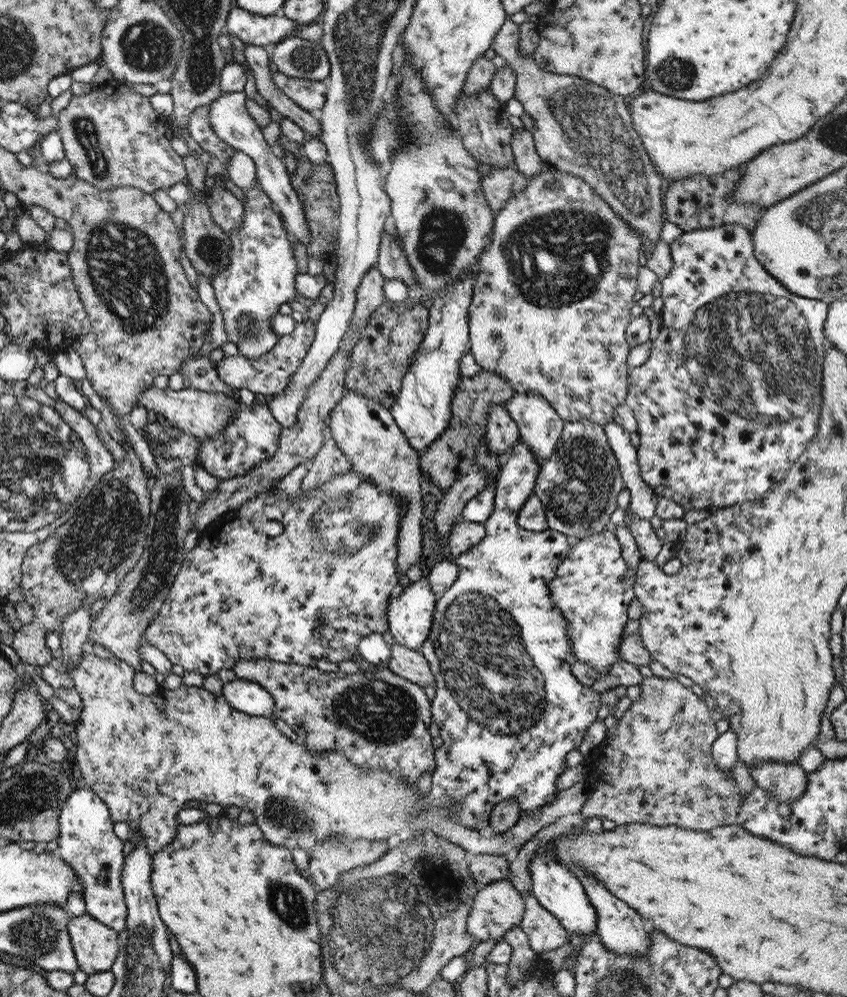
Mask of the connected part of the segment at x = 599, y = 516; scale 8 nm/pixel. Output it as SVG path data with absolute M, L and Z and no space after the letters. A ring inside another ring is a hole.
M590 420L564 421L561 436L555 444L554 451L539 464L539 472L535 477L535 486L532 490L532 494L543 505L548 531L561 533L569 541L576 542L576 540L591 537L591 534L601 532L605 528L609 515L617 508L615 498L624 488L617 461L613 458L614 454L599 424Z

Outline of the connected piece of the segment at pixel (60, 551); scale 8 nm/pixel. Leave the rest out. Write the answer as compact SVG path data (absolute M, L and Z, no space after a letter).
M126 438L121 446L125 451L123 461L115 461L113 468L82 500L81 506L74 507L75 516L56 526L45 541L25 551L20 564L19 587L34 616L27 624L15 625L10 645L22 662L33 666L52 662L51 652L45 645L45 633L55 630L59 635L63 619L72 610L78 606L91 606L95 600L105 596L105 580L116 576L118 585L143 552L150 511L150 482Z

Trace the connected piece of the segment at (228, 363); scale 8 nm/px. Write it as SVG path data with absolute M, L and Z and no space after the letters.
M301 320L301 323L294 324L291 334L277 338L277 343L267 354L262 354L257 358L245 358L240 354L223 357L215 363L215 372L219 380L230 388L234 390L245 388L265 403L279 392L285 392L285 387L290 383L294 370L301 364L303 355L306 354L313 341L313 330L314 325L310 320Z

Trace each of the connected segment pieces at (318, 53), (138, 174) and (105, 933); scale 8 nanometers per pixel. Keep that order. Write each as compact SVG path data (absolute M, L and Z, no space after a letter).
M287 37L268 48L271 63L281 74L291 78L322 81L330 65L319 40L315 42Z
M127 85L72 95L57 121L64 158L72 166L72 174L99 190L129 186L151 195L187 179L182 157L171 149L172 131L159 121L148 96L135 93Z
M86 912L77 917L70 916L66 929L76 958L78 969L86 975L110 970L114 958L117 956L117 933L104 924L91 918Z

